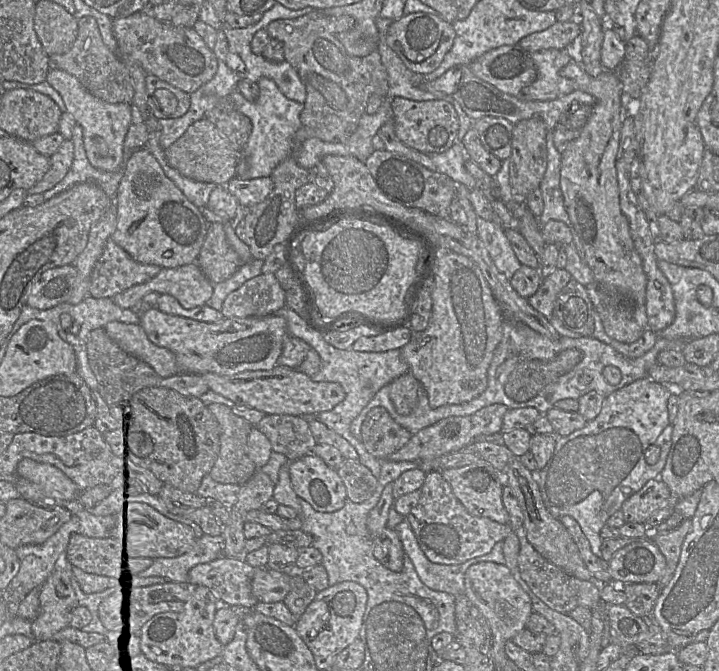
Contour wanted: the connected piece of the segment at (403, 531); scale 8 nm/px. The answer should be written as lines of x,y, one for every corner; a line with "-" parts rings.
406,517
394,530
398,534
403,550
412,561
422,583
431,590
446,592
453,596
465,594
464,579
466,570
470,566
479,563
479,561
490,558
493,551
469,559
459,565
437,564
431,562
421,550

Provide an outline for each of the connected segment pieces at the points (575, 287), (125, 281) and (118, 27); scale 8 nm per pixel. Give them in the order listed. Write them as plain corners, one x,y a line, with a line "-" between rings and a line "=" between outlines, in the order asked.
571,279
560,291
555,300
553,315
568,329
579,333
581,336
592,336
594,332
594,308
588,296
586,286
575,279
=
109,239
91,273
89,296
112,298
134,285
151,280
161,269
157,265
135,261
=
148,9
112,20
118,44
117,54
124,62
134,62
148,75
155,75
188,94
197,91
215,76
218,59
193,28
159,21

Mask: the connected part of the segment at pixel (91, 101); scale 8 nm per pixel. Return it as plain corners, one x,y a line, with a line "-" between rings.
49,69
46,82
60,94
66,112
82,127
84,149
90,164
101,171
122,171
126,160
123,144
131,123
132,104
107,103
92,95
75,76
60,69

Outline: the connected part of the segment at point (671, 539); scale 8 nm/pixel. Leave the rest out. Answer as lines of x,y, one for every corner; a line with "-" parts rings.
692,518
684,519
684,521
672,531
666,533
653,533
653,542
660,549
666,558
665,574
658,583
661,587
665,587
672,579
677,568
681,549
685,537
690,532
692,527

